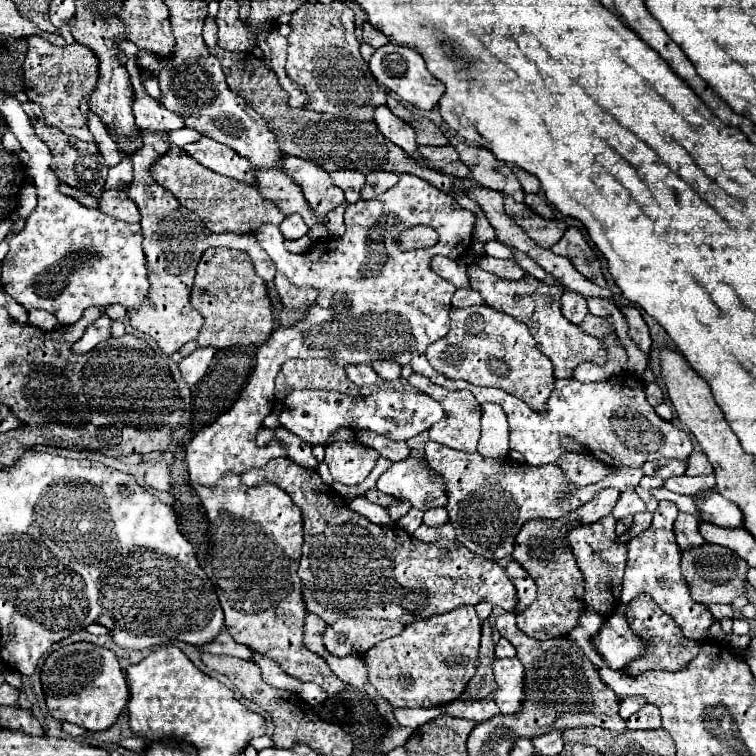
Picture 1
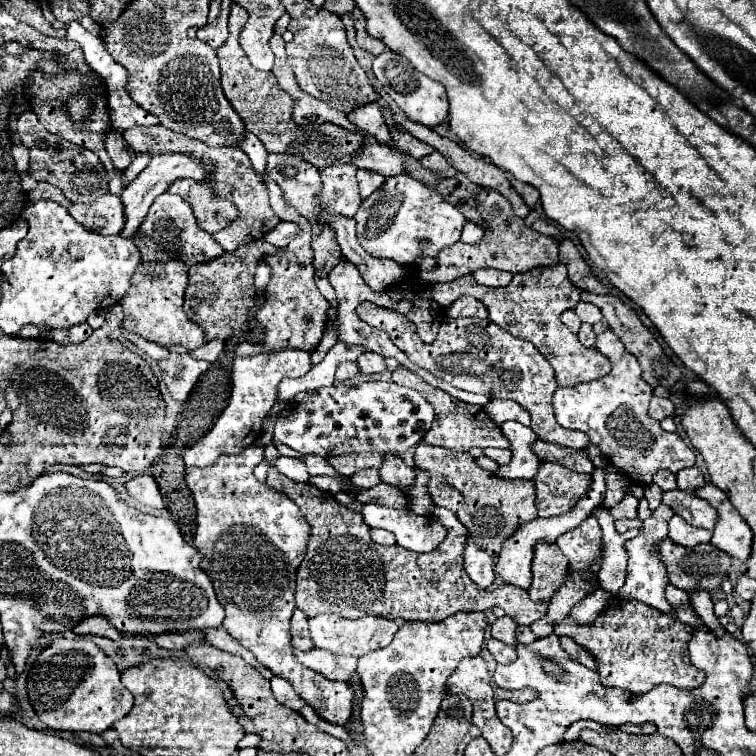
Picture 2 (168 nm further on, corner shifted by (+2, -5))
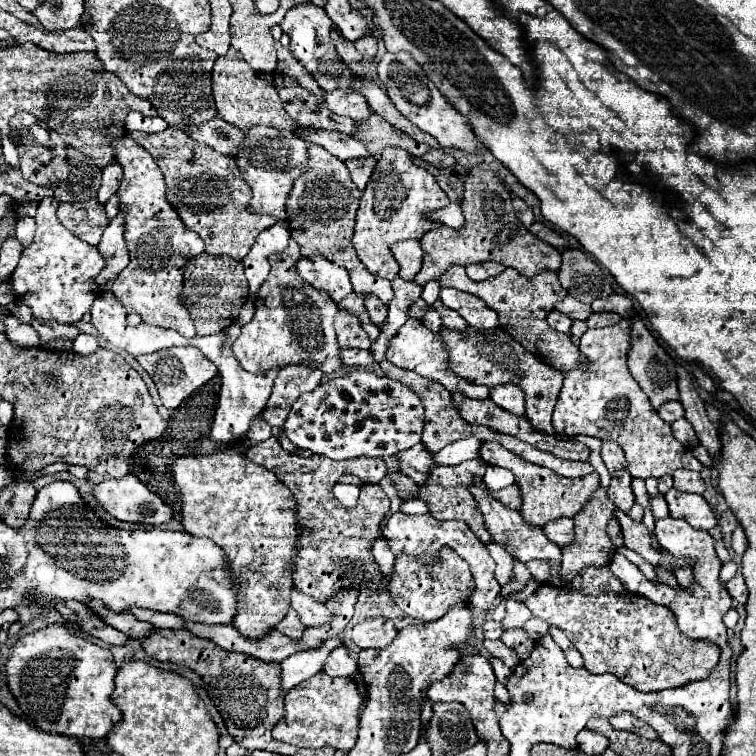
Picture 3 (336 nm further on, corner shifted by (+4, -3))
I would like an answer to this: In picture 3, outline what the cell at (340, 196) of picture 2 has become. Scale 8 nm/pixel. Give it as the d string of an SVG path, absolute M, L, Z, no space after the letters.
M309 145L309 163L305 173L293 183L293 189L287 197L287 213L289 213L289 229L291 237L299 243L301 255L313 255L321 253L329 261L337 263L339 267L347 269L351 277L351 285L355 293L373 293L381 299L381 303L389 305L393 299L391 283L371 275L365 265L357 259L357 253L351 245L353 227L355 227L355 213L359 207L363 191L357 189L357 185L351 181L349 171L343 161L339 161L335 155L325 151L323 147Z

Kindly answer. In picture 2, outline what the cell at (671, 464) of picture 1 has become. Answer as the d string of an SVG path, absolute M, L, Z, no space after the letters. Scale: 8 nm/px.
M661 469L659 473L655 473L653 483L655 483L655 485L659 485L663 491L671 491L671 489L675 489L675 487L677 487L675 475L673 475L671 471L665 471L665 469Z

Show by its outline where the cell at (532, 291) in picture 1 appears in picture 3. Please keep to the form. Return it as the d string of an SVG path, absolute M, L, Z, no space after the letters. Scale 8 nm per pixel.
M453 265L441 275L439 283L441 283L441 287L455 287L459 291L481 297L493 311L497 311L501 329L507 331L513 339L521 341L521 345L525 345L527 351L533 353L535 357L539 357L547 363L553 363L553 367L561 367L561 369L579 367L579 361L585 361L585 367L589 367L587 357L583 357L579 347L575 347L571 343L571 337L565 333L559 333L547 325L549 311L553 311L555 303L567 295L567 291L561 287L559 277L555 273L543 271L537 277L523 277L521 273L517 273L513 269L505 269L505 271L501 271L501 275L495 275L493 279L485 279L485 281L477 283L467 277L465 267Z

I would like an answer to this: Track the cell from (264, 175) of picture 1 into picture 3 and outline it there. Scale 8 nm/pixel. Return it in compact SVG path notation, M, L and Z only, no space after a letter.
M173 127L159 133L133 131L129 137L153 155L165 177L165 195L169 197L171 207L179 213L185 227L197 231L205 241L205 251L209 255L229 255L241 261L253 247L257 235L277 223L277 219L269 215L253 215L245 209L251 199L251 189L241 179L239 167L229 155L221 155L211 147L205 147L181 129Z

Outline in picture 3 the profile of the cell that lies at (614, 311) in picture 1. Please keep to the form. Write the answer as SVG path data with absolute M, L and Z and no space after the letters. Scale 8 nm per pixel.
M567 295L561 303L557 303L555 309L561 311L561 313L565 313L571 319L587 319L591 315L591 305L585 305L585 303L577 301L571 295Z

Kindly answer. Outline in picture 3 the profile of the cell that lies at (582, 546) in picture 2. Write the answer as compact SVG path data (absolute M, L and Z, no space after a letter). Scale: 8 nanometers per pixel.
M557 519L553 523L547 523L543 531L549 537L549 541L557 543L559 547L563 547L565 543L571 543L571 537L573 537L573 519Z

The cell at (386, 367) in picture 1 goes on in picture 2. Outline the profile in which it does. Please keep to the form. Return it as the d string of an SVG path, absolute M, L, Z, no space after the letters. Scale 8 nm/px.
M361 353L357 359L357 365L359 365L361 373L365 373L365 375L375 375L375 373L387 371L385 359L379 357L377 353Z

